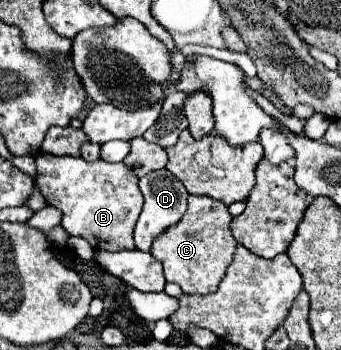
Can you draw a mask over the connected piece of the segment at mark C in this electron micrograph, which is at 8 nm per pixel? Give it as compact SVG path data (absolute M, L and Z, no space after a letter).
M189 195L189 209L183 219L161 233L151 249L151 253L163 263L165 279L181 285L183 293L205 295L215 291L225 277L225 271L233 261L237 247L237 241L229 231L231 219L233 217L229 215L225 203L211 197Z

